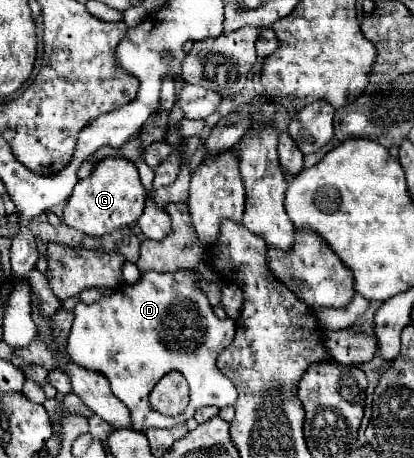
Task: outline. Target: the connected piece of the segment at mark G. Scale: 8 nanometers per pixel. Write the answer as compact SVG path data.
M108 157L96 165L94 173L88 179L76 183L74 193L66 199L62 221L68 227L84 231L90 237L100 237L134 223L138 215L142 215L144 203L146 191L140 183L138 169L126 159Z

